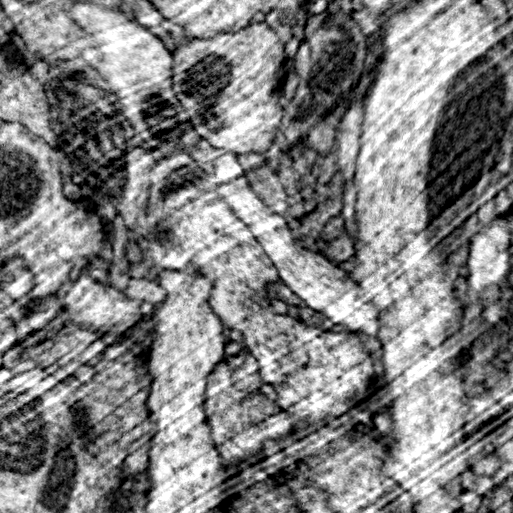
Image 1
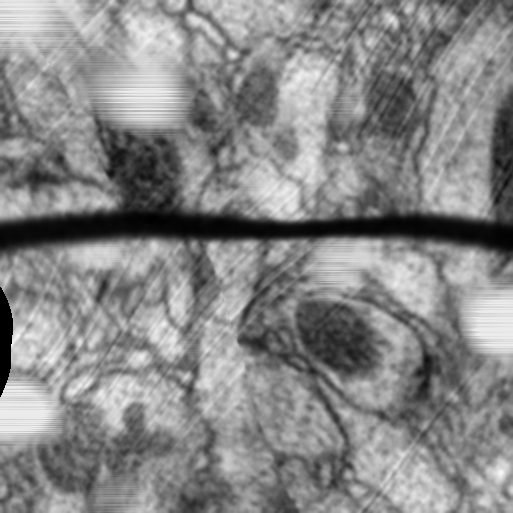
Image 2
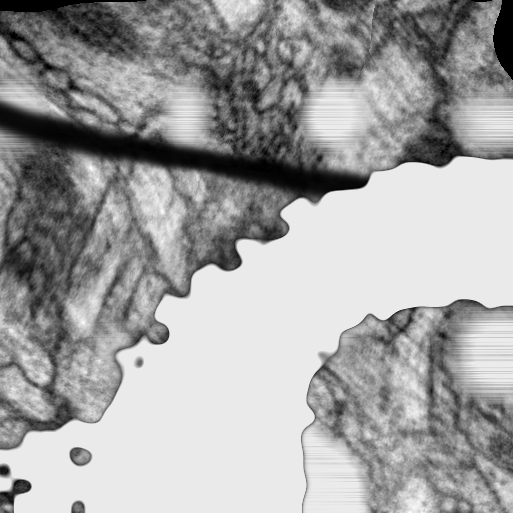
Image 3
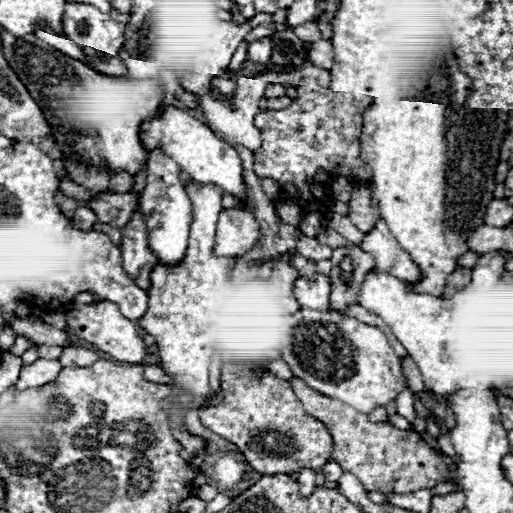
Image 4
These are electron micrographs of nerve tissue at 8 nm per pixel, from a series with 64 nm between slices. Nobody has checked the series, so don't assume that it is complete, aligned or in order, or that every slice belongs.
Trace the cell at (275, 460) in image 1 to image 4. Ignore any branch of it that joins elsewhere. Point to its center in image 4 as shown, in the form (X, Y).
(307, 480)

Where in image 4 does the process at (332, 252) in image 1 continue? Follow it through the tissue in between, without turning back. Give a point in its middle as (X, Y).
(349, 266)

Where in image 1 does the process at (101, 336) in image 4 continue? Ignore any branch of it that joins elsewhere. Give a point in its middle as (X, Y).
(90, 303)

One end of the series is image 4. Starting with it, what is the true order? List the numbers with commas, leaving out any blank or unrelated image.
4, 3, 2, 1

